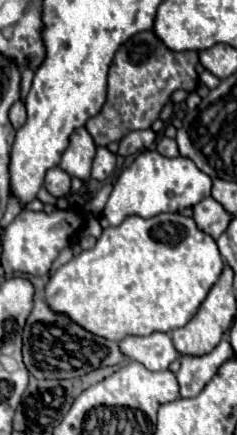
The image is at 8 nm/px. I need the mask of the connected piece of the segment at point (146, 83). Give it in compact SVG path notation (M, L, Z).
M145 30L129 38L115 54L109 66L109 90L107 102L101 112L91 118L85 128L93 136L97 146L107 146L109 142L121 140L125 134L133 130L151 128L151 124L159 118L161 108L169 100L169 96L183 88L193 92L199 78L195 72L197 52L169 52L161 40L157 40L153 30Z

